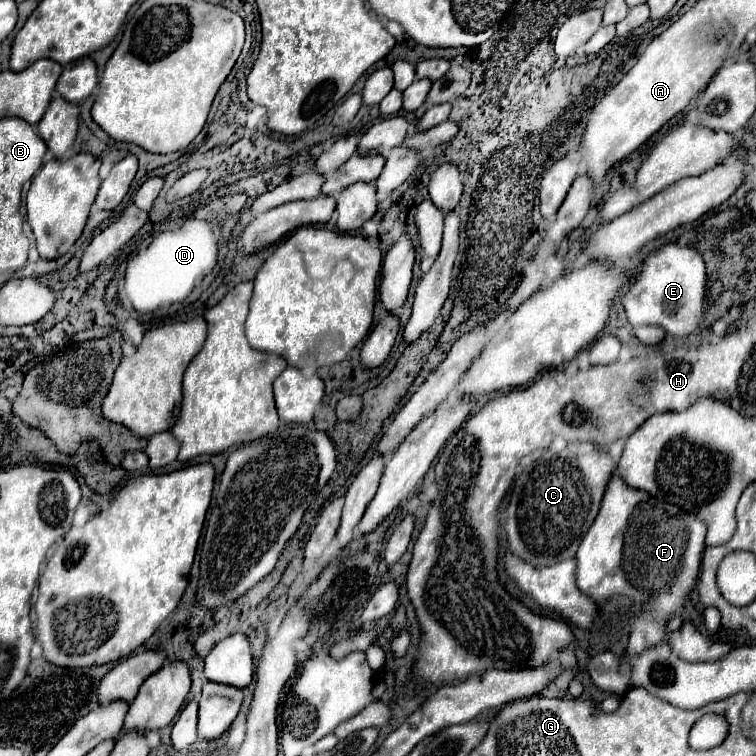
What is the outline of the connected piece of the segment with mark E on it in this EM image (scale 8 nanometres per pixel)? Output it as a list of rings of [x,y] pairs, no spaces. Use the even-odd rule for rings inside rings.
[[[670,243],[648,255],[638,279],[624,293],[624,309],[632,327],[658,325],[668,335],[682,339],[694,333],[700,317],[704,317],[706,289],[706,267],[700,253]]]

